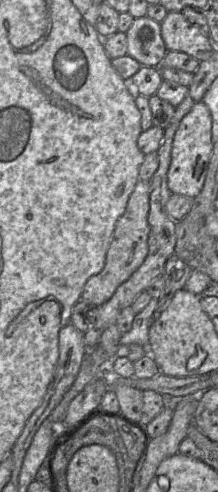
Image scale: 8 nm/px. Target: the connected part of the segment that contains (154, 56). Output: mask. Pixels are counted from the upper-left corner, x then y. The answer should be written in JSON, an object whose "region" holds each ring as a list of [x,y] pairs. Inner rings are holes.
{"region":[[[147,16],[136,18],[125,33],[127,55],[141,66],[159,67],[167,54],[161,36],[161,24]]]}

